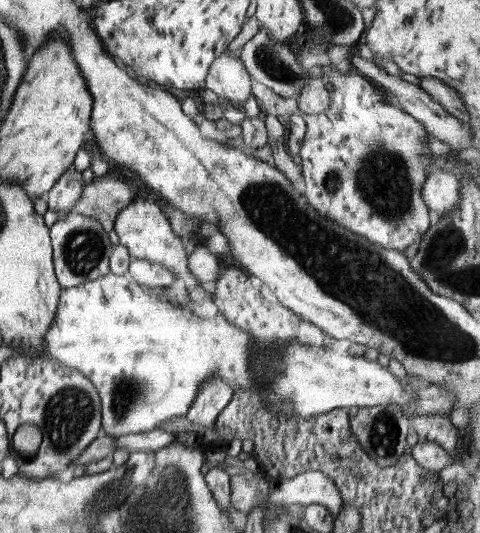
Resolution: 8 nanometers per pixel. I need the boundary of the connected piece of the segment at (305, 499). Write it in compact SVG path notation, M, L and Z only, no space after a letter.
M310 470L288 478L286 481L272 484L267 501L271 505L286 507L294 503L304 506L320 504L330 510L334 517L344 504L334 480L318 470Z

